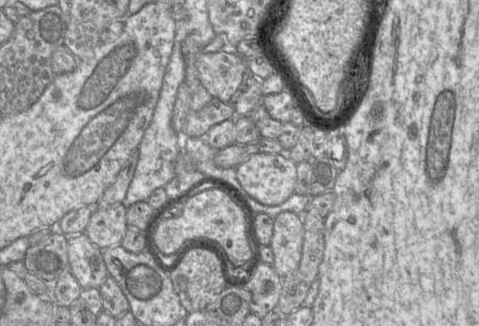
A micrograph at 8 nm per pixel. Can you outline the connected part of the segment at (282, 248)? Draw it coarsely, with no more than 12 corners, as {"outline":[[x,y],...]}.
{"outline":[[299,214],[274,218],[269,246],[284,279],[302,258]]}

